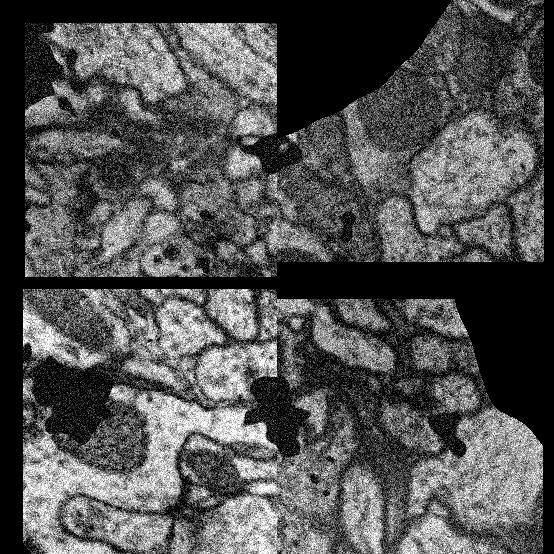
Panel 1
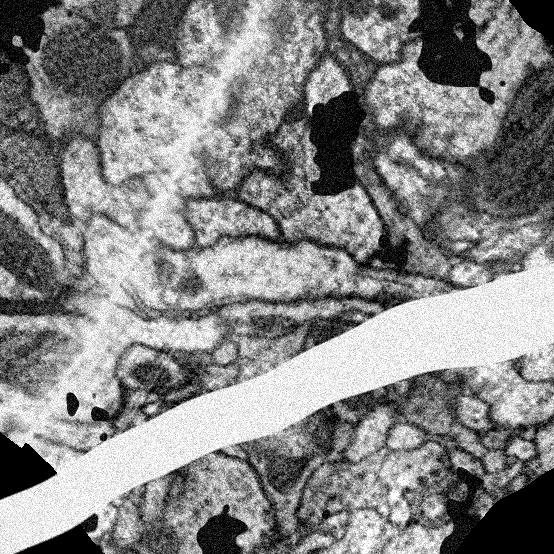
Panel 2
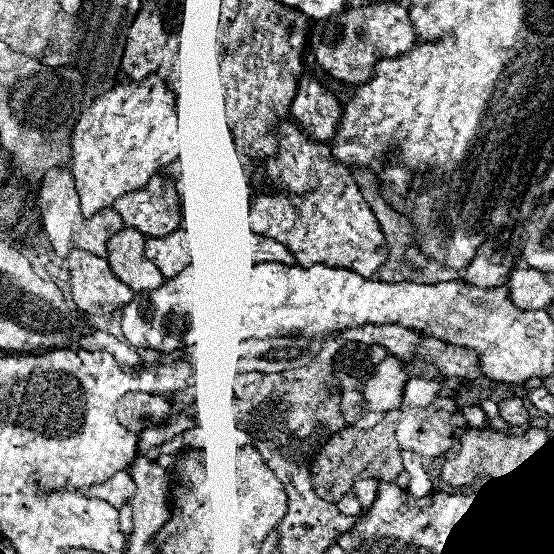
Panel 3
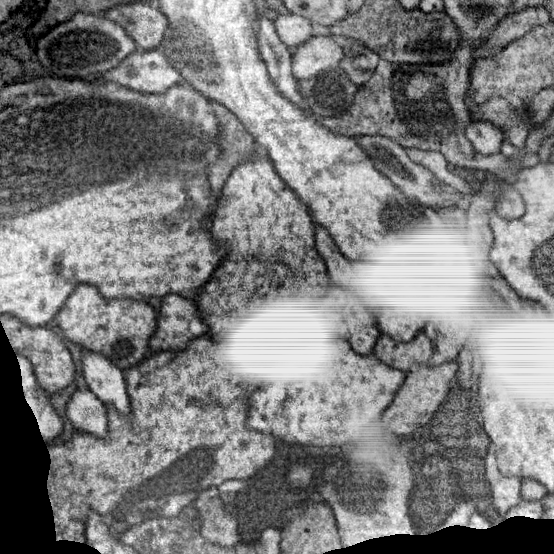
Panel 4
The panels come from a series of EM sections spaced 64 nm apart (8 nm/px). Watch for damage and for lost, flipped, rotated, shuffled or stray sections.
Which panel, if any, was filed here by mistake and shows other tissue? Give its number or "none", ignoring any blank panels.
none

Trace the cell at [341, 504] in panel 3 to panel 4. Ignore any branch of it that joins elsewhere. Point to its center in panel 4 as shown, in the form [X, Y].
[432, 3]

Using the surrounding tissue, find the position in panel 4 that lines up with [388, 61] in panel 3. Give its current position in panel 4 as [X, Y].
[101, 293]

